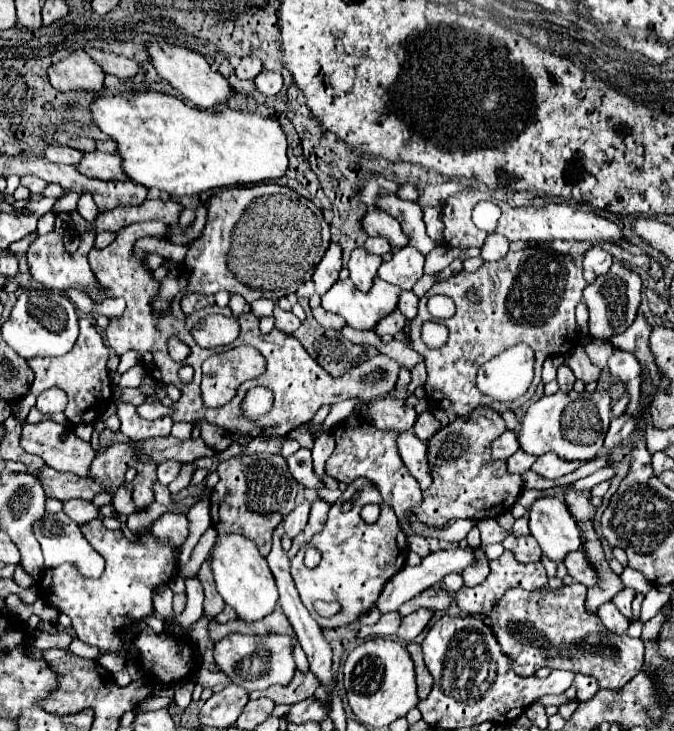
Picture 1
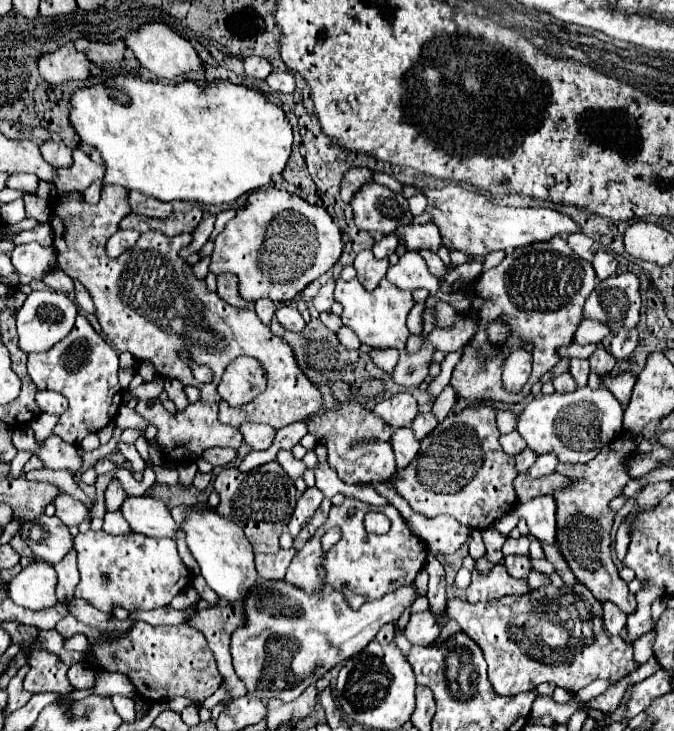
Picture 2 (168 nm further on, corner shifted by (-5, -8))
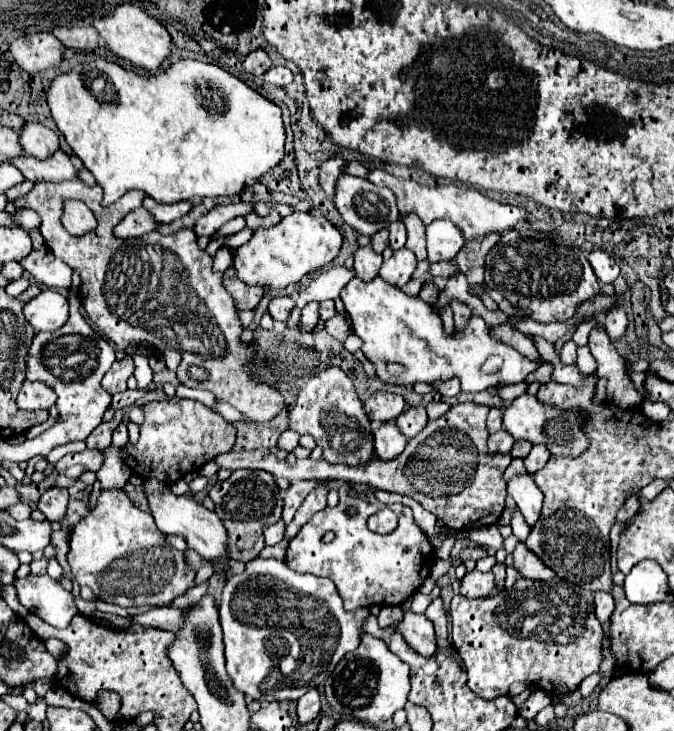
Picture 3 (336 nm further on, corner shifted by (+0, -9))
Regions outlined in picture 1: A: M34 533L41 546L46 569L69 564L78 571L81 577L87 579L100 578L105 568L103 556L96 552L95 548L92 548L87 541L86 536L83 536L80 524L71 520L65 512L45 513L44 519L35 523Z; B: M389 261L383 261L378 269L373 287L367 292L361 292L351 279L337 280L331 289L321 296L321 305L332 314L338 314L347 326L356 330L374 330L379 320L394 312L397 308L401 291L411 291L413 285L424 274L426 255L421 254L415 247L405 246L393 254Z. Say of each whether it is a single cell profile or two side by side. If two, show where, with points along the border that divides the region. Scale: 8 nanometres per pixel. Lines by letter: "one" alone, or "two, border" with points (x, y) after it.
A: one
B: two, border (377, 277), (397, 285), (402, 290)

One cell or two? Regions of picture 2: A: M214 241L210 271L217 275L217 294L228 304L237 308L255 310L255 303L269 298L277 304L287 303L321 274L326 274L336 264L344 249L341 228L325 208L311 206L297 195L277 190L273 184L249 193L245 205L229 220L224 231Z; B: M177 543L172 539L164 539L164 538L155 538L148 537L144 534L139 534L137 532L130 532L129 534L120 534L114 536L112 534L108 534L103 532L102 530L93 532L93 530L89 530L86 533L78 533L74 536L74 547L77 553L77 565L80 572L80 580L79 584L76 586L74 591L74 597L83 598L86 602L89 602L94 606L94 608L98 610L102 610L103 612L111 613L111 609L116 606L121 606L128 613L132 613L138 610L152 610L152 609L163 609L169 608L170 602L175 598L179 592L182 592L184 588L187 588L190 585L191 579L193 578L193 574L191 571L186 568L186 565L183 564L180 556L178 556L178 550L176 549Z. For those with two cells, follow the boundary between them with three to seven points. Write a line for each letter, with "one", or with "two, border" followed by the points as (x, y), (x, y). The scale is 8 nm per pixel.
A: two, border (217, 275), (225, 272), (233, 273), (238, 281), (238, 292), (245, 299), (255, 302)
B: one

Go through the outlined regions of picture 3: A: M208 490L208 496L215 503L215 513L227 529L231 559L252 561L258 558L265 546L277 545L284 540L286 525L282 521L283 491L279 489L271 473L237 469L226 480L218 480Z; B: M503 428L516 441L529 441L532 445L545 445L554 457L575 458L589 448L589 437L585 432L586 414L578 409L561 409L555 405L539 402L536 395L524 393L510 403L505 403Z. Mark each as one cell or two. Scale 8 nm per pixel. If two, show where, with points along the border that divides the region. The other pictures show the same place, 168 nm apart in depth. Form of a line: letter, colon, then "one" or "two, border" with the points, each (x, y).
A: two, border (281, 520), (277, 520), (263, 531), (264, 543), (266, 545)
B: one

